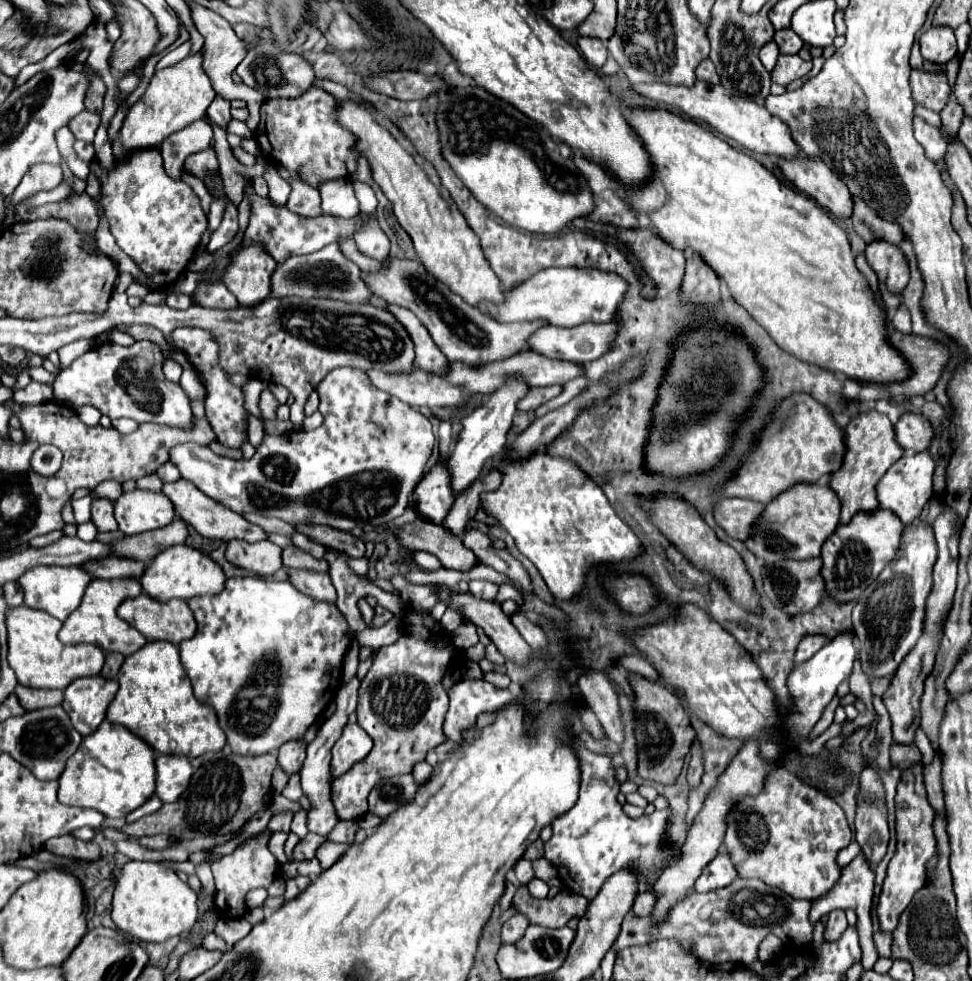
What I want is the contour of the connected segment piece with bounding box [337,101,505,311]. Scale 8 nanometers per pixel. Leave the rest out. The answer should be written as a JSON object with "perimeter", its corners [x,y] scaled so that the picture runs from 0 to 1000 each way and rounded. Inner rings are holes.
{"perimeter":[[[361,103],[351,105],[347,121],[351,121],[351,125],[355,125],[355,129],[359,129],[369,142],[367,152],[378,158],[384,182],[404,207],[404,217],[408,219],[410,229],[423,240],[429,262],[437,274],[468,301],[472,301],[480,311],[493,317],[499,317],[497,309],[513,311],[520,305],[520,299],[511,280],[497,262],[491,240],[478,227],[474,215],[462,197],[458,197],[458,191],[452,189],[448,172],[437,166],[433,158],[429,158],[421,142],[390,113],[382,113]]]}

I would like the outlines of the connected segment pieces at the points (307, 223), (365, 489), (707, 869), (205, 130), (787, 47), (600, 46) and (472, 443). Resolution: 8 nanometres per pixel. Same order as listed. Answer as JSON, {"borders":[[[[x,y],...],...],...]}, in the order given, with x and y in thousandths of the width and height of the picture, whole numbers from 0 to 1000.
{"borders":[[[[252,180],[252,201],[258,205],[258,223],[256,223],[256,231],[252,235],[250,250],[269,246],[285,268],[293,266],[297,260],[314,260],[314,258],[328,256],[341,248],[349,248],[351,244],[361,242],[373,225],[371,219],[365,219],[359,223],[345,221],[345,219],[326,219],[326,221],[306,219],[306,217],[297,215],[293,209],[283,209],[277,201],[266,201],[258,191],[256,180]]],[[[351,374],[351,376],[343,376],[332,388],[330,392],[326,394],[326,401],[328,401],[328,419],[330,423],[334,425],[332,433],[324,439],[301,439],[301,441],[293,441],[293,443],[287,443],[287,445],[271,445],[269,454],[262,458],[262,464],[258,468],[236,468],[236,466],[227,466],[227,464],[221,464],[215,456],[203,456],[201,452],[188,452],[188,454],[182,454],[178,456],[176,460],[176,466],[174,470],[182,474],[182,478],[186,480],[186,486],[188,488],[194,488],[207,503],[211,503],[213,507],[217,507],[219,511],[231,515],[234,519],[238,521],[244,521],[244,523],[264,523],[269,527],[285,527],[285,529],[291,529],[295,533],[320,533],[320,535],[338,535],[338,537],[345,537],[345,539],[351,539],[351,541],[363,541],[365,537],[373,537],[378,533],[382,535],[392,535],[392,533],[402,533],[406,527],[410,527],[421,509],[423,509],[423,503],[427,498],[427,494],[431,492],[431,488],[435,486],[435,480],[437,480],[437,472],[443,464],[443,456],[445,456],[445,435],[441,431],[441,427],[437,423],[433,423],[431,419],[423,417],[419,411],[413,411],[410,407],[406,407],[404,403],[384,394],[384,390],[380,388],[378,380],[371,378],[371,376],[363,376],[363,374]]],[[[740,870],[729,882],[723,884],[721,892],[715,898],[715,906],[719,910],[725,910],[731,906],[748,904],[756,894],[758,894],[758,888],[752,880],[752,874],[748,870]]],[[[211,121],[199,123],[190,131],[174,138],[166,146],[170,174],[174,174],[174,178],[184,182],[184,176],[186,176],[186,170],[188,170],[190,162],[194,158],[203,156],[203,154],[209,154],[209,152],[217,150],[217,144],[219,144],[219,131]]],[[[801,30],[801,32],[797,32],[795,40],[801,46],[803,54],[822,54],[822,50],[826,48],[824,40],[818,36],[816,30]]],[[[596,38],[594,42],[598,56],[604,60],[604,64],[608,64],[612,70],[618,70],[627,58],[624,48],[618,40],[610,40],[610,38]]],[[[526,382],[517,394],[513,394],[507,403],[503,403],[499,407],[499,411],[489,417],[483,425],[478,425],[476,431],[476,441],[472,443],[466,462],[464,462],[464,470],[462,470],[462,480],[466,486],[466,501],[474,503],[478,501],[478,496],[483,496],[493,482],[497,480],[497,476],[520,456],[522,452],[522,439],[526,437],[526,429],[528,423],[532,419],[532,409],[536,409],[540,403],[544,401],[544,392],[536,382]]]]}

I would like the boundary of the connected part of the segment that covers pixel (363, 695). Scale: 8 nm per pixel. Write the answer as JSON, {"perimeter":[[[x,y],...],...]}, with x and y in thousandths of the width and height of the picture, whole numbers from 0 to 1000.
{"perimeter":[[[419,619],[415,629],[415,647],[398,660],[392,660],[386,668],[384,680],[373,690],[369,700],[369,719],[367,719],[367,737],[380,747],[384,753],[384,764],[376,774],[371,774],[367,780],[363,780],[355,790],[343,794],[341,802],[341,817],[345,821],[349,835],[369,835],[378,829],[378,812],[386,798],[390,798],[396,792],[408,792],[419,790],[425,786],[425,782],[431,776],[437,776],[437,770],[441,764],[454,759],[460,751],[456,747],[458,729],[462,723],[462,706],[456,700],[456,688],[462,684],[462,680],[472,680],[476,670],[472,668],[472,660],[468,655],[460,655],[452,660],[452,651],[456,651],[456,641],[450,631],[445,631],[443,625],[427,619]]]}

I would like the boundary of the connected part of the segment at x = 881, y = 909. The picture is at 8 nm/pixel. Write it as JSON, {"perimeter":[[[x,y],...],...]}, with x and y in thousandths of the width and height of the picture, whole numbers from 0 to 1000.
{"perimeter":[[[948,782],[929,786],[929,792],[923,800],[923,810],[921,810],[921,831],[923,831],[923,870],[915,878],[913,894],[902,923],[902,933],[908,949],[919,949],[923,945],[923,937],[927,929],[937,920],[939,912],[952,902],[952,896],[954,896],[952,884],[956,876],[962,872],[962,851],[960,851],[962,827],[954,817]]]}

